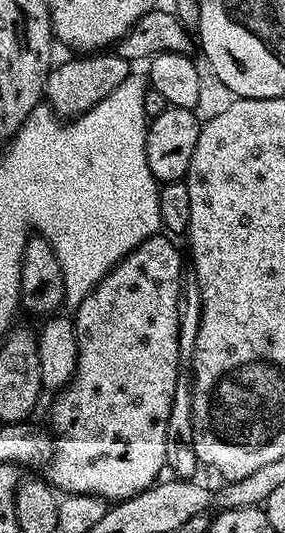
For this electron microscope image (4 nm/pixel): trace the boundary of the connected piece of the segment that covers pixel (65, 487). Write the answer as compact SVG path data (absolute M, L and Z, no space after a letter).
M156 235L141 243L141 247L114 265L105 279L101 279L101 283L97 283L93 292L74 310L77 367L71 384L56 396L59 398L51 405L49 429L55 438L45 474L46 480L60 494L88 493L114 503L145 491L164 476L169 407L173 407L173 391L181 375L179 303L181 282L185 277L184 254L182 257L170 240L174 241L170 236Z

